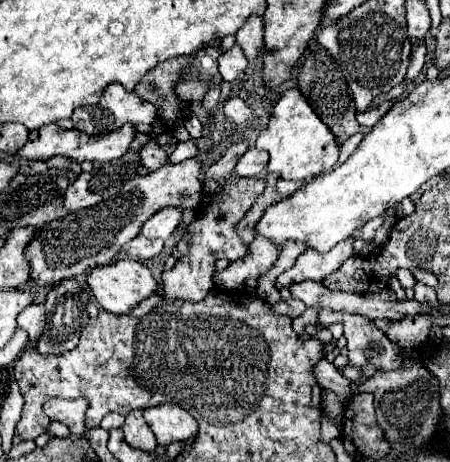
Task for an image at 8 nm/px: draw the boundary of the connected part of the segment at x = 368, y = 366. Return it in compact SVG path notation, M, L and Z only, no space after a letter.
M331 309L319 311L319 323L321 325L331 325L331 323L337 323L337 321L343 323L343 336L346 338L346 349L349 351L347 353L349 365L359 367L363 377L369 379L377 371L395 371L395 369L401 367L403 357L399 353L399 347L393 341L389 341L389 337L381 329L377 329L377 325L371 319L365 319L361 315L343 315L343 313L337 313L337 311L331 311Z

